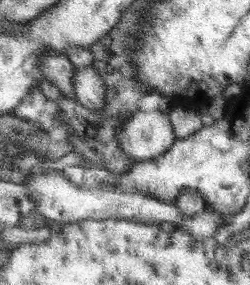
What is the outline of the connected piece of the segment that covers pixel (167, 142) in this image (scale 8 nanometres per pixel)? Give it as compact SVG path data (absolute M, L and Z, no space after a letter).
M137 111L132 114L116 134L121 152L129 159L146 161L163 155L177 140L167 113Z

